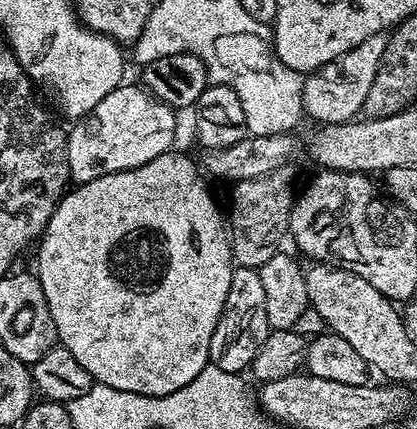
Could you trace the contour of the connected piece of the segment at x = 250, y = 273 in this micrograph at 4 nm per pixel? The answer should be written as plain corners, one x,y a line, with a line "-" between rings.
236,266
231,272
229,293
225,297
217,329
213,329
213,341
209,341
210,366
234,375
246,372
271,332
269,317
265,317
265,288
261,285
258,270

